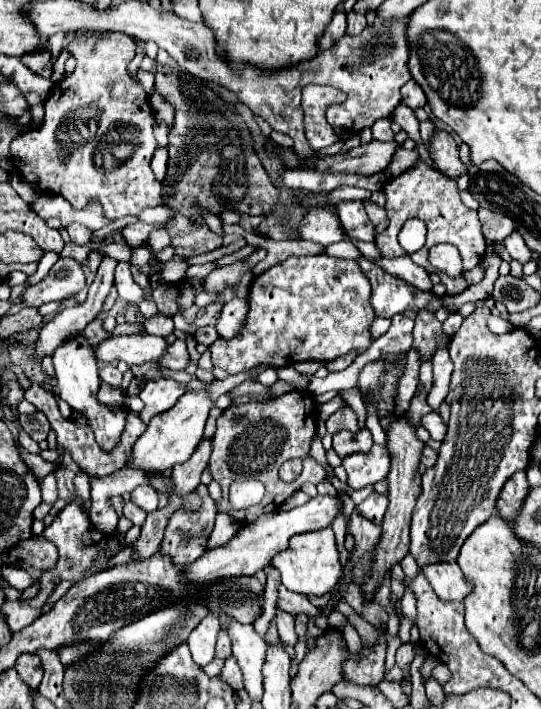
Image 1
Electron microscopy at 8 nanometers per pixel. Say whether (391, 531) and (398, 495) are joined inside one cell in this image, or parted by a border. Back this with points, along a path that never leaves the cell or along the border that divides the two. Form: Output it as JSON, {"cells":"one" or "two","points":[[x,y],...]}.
{"cells":"one","points":[[400,515]]}

